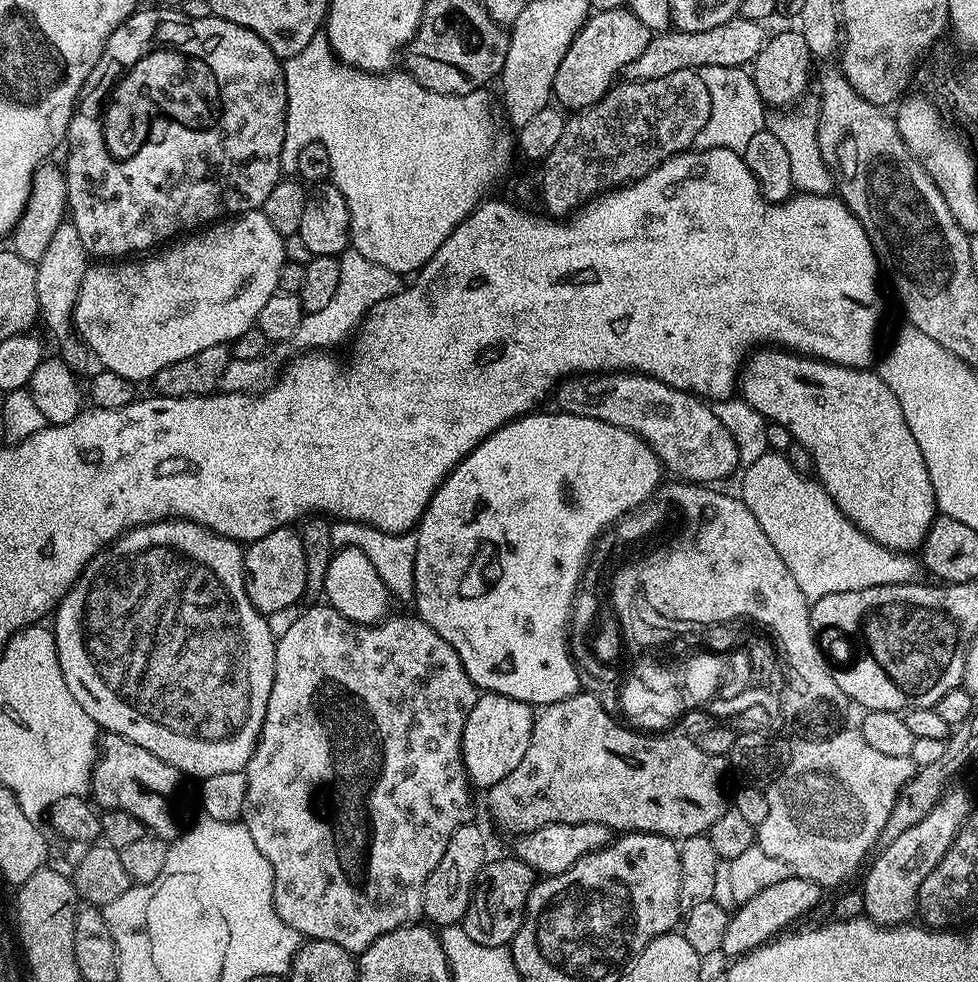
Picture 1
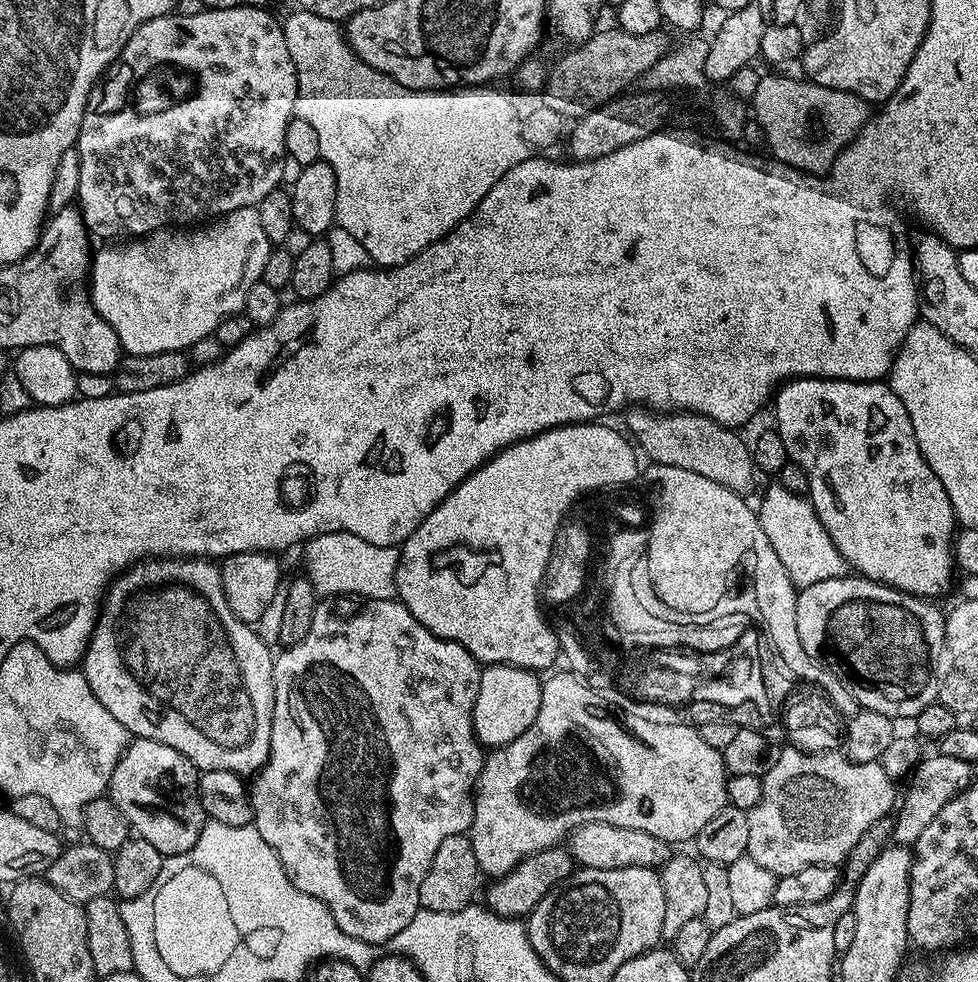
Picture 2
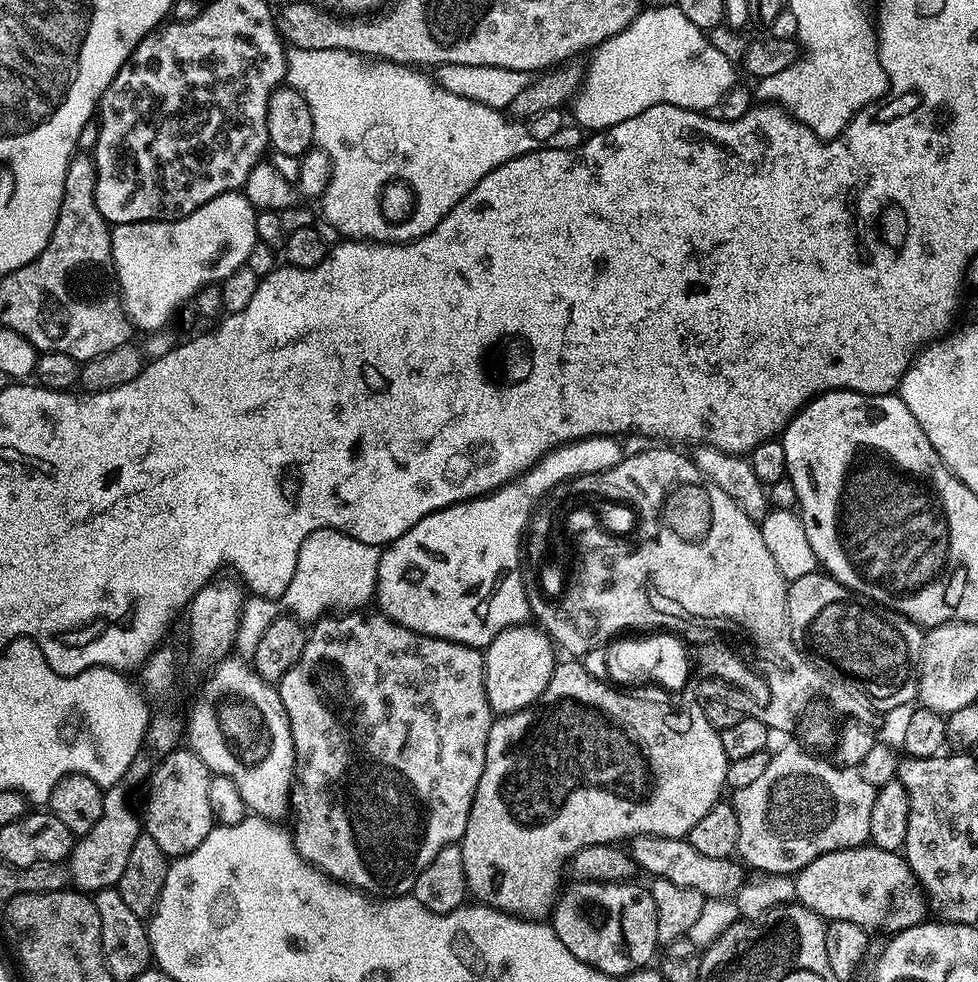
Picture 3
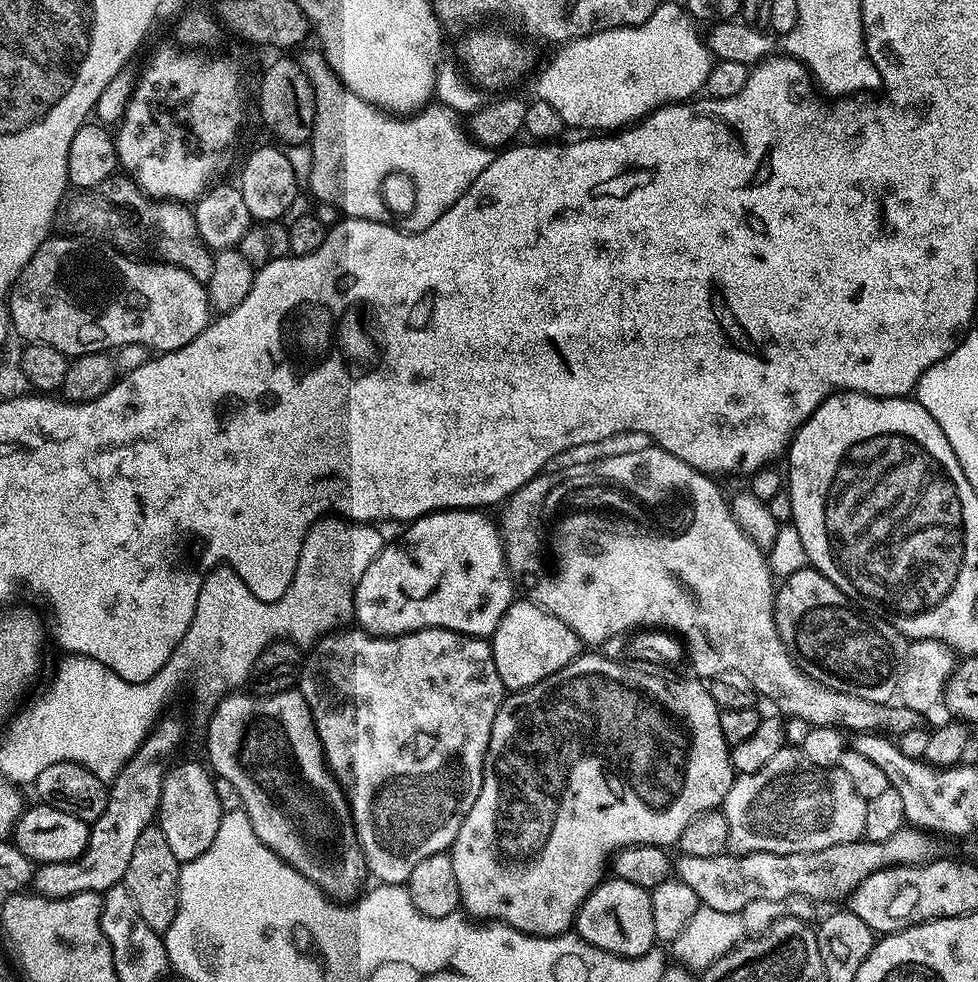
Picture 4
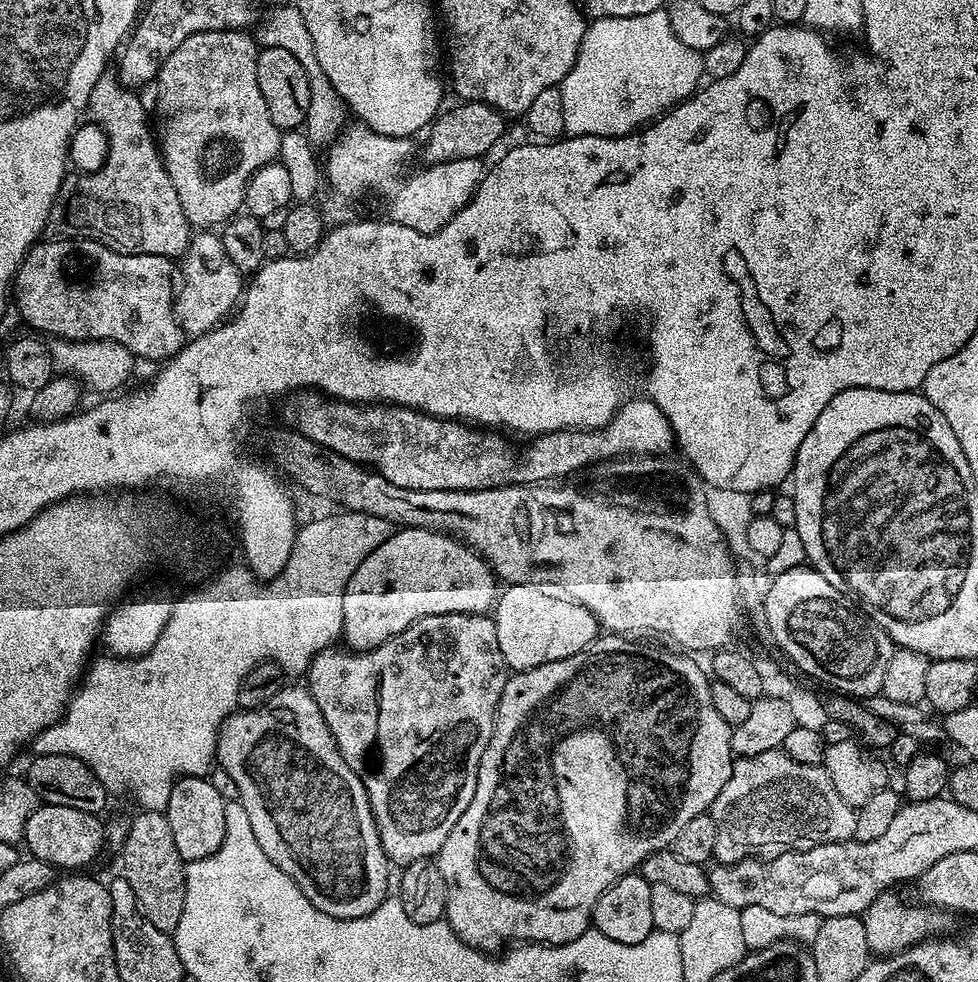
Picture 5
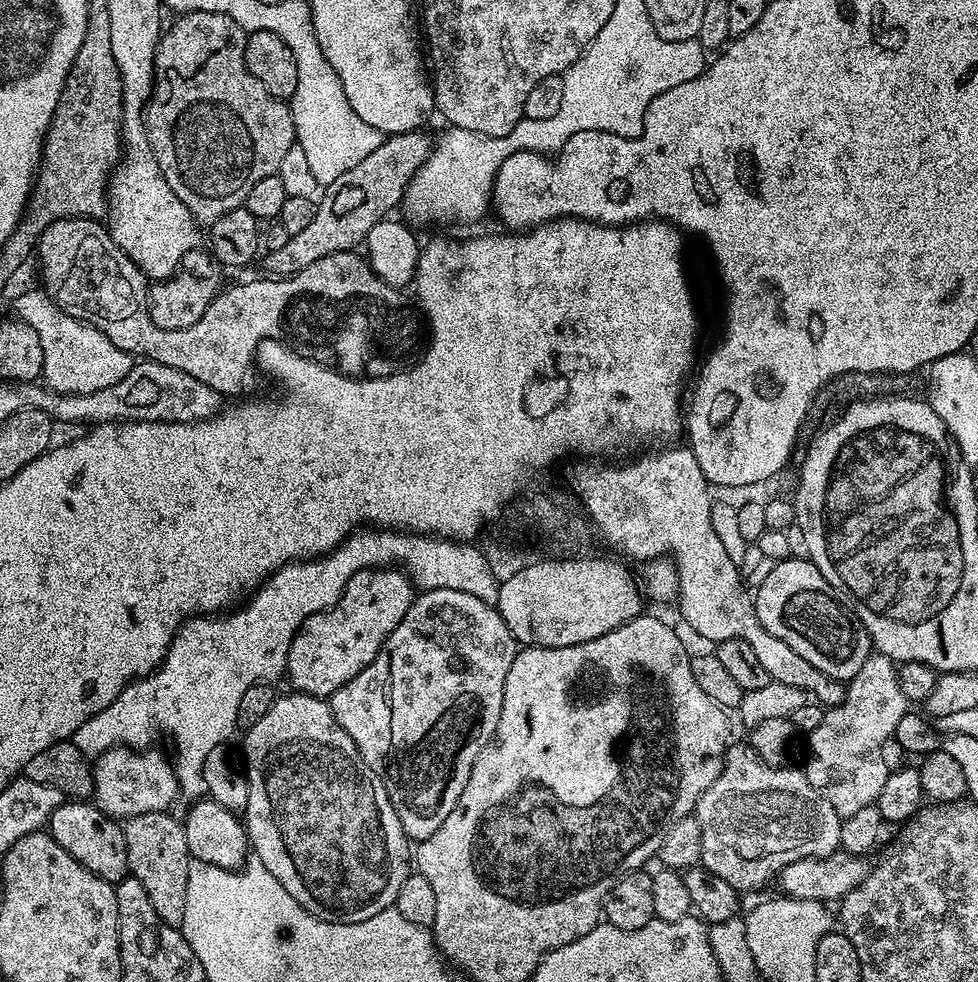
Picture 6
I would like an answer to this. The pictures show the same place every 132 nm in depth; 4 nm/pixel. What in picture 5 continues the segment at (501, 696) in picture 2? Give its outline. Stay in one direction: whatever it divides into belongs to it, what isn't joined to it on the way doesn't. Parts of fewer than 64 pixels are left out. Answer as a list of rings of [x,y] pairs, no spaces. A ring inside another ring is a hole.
[[[508,584],[505,589],[497,595],[494,619],[498,630],[498,650],[502,650],[505,665],[513,673],[570,658],[597,639],[598,625],[594,614],[581,604],[559,595],[544,596],[545,589],[538,584]]]

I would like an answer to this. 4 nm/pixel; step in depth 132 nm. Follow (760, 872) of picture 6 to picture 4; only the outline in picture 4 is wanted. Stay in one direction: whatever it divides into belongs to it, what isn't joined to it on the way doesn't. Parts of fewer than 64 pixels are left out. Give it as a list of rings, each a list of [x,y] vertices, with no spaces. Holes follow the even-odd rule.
[[[782,747],[762,770],[733,779],[722,805],[730,825],[728,852],[738,856],[751,852],[798,854],[854,842],[866,830],[867,805],[839,766],[814,766],[799,747]]]

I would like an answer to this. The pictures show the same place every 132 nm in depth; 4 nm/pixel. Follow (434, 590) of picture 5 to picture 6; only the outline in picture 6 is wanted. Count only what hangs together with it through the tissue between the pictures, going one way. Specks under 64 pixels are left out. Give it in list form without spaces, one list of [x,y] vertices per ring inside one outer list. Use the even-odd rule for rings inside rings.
[[[363,568],[344,587],[344,593],[340,595],[340,601],[326,612],[306,618],[300,631],[292,639],[286,680],[289,680],[295,691],[305,692],[307,696],[321,698],[331,697],[333,692],[338,691],[350,678],[354,678],[380,652],[387,641],[388,636],[406,618],[406,610],[410,610],[414,599],[414,585],[403,571],[391,568]]]

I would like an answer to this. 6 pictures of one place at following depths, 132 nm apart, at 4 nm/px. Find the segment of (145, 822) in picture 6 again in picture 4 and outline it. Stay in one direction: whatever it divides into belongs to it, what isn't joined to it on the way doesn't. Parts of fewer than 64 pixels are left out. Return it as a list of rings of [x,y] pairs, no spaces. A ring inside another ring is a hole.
[[[159,826],[142,830],[138,843],[134,845],[134,854],[122,883],[130,890],[134,898],[134,906],[138,906],[138,914],[142,914],[142,922],[150,926],[150,930],[163,933],[174,922],[174,914],[178,910],[178,882],[182,861],[174,858],[170,846],[166,842],[166,834],[162,834]]]

